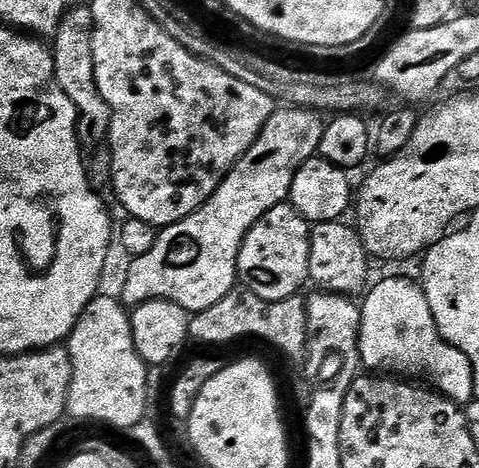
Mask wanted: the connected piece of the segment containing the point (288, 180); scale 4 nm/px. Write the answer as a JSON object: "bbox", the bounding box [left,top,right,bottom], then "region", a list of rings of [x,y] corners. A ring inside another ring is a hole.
{"bbox":[121,108,325,315],"region":[[[276,108],[253,147],[219,184],[214,197],[196,213],[160,228],[153,251],[132,260],[121,298],[124,306],[168,301],[194,315],[221,303],[236,288],[239,252],[247,233],[270,209],[290,198],[297,171],[318,154],[325,124],[319,117],[314,109]]]}

